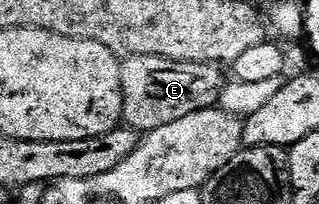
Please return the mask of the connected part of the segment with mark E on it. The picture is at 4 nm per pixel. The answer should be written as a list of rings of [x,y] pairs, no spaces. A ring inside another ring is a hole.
[[[132,55],[121,60],[122,65],[122,123],[131,131],[145,133],[160,129],[160,125],[172,125],[188,113],[203,111],[217,104],[222,96],[223,68],[212,63],[177,63],[171,59],[161,59],[151,55]]]

